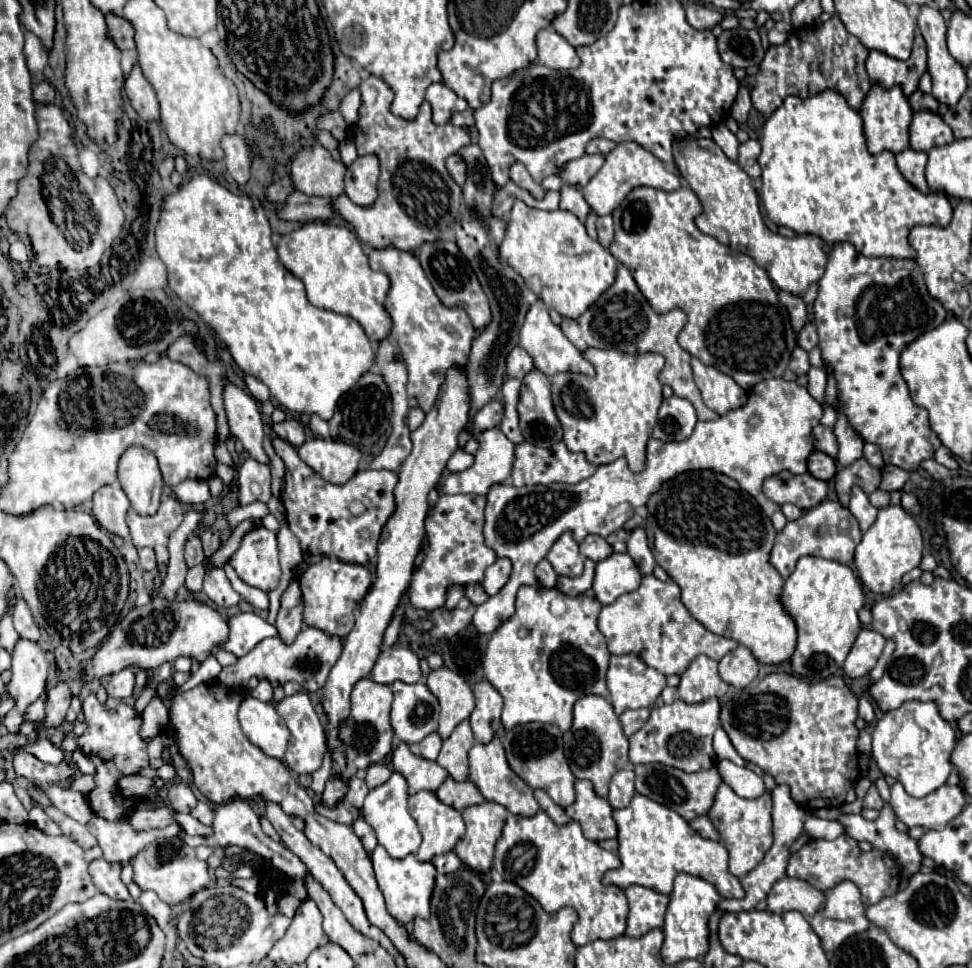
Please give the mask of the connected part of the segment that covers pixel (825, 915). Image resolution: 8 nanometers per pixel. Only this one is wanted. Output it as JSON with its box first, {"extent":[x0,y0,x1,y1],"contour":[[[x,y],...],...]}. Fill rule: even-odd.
{"extent":[809,881,871,951],"contour":[[[843,881],[827,891],[827,903],[809,919],[821,939],[823,951],[835,951],[847,937],[867,931],[871,925],[861,903],[859,887]]]}

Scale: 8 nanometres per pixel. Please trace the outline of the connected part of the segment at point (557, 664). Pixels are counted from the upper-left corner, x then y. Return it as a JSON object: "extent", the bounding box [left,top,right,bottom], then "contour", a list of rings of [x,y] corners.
{"extent":[483,585,609,731],"contour":[[[521,585],[517,593],[517,611],[507,621],[503,621],[491,635],[483,659],[483,671],[489,683],[503,695],[503,727],[511,729],[519,723],[553,723],[561,731],[571,727],[573,703],[583,695],[601,695],[607,697],[605,673],[609,667],[609,649],[605,635],[597,629],[597,617],[601,603],[595,597],[587,595],[563,595],[559,589],[547,589],[543,585]]]}

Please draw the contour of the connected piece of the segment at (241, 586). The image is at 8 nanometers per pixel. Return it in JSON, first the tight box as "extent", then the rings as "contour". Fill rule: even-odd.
{"extent":[223,561,269,611],"contour":[[[229,561],[223,565],[223,569],[225,569],[225,573],[227,573],[227,577],[229,577],[231,585],[233,585],[233,589],[235,589],[245,601],[249,601],[249,603],[251,603],[253,607],[257,607],[257,609],[267,611],[267,607],[269,607],[269,597],[267,597],[265,591],[261,591],[261,589],[257,589],[257,587],[251,587],[251,585],[247,585],[245,581],[241,581]]]}

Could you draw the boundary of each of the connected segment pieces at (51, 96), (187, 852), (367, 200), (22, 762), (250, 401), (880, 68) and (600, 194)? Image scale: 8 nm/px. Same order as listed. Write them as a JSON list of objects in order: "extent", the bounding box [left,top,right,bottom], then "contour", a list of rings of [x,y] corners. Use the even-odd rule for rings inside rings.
[{"extent":[33,81,55,105],"contour":[[[41,81],[41,83],[35,85],[35,89],[33,89],[33,99],[35,99],[37,103],[43,103],[43,105],[53,103],[53,101],[55,101],[55,89],[53,89],[47,81]]]},{"extent":[131,837,209,905],"contour":[[[179,837],[171,839],[157,839],[149,843],[135,859],[131,859],[133,871],[135,871],[135,883],[145,889],[145,891],[155,891],[159,899],[163,899],[169,905],[177,905],[191,897],[193,893],[201,891],[203,887],[209,885],[209,869],[207,863],[197,859],[195,849],[185,845]]]},{"extent":[345,153,379,207],"contour":[[[375,153],[357,157],[345,173],[345,193],[349,199],[361,207],[371,205],[377,199],[377,179],[379,179],[379,159]]]},{"extent":[13,753,75,789],"contour":[[[19,753],[19,755],[15,755],[13,767],[15,767],[17,775],[29,779],[39,789],[47,789],[49,785],[65,781],[65,779],[69,779],[75,773],[75,769],[69,763],[47,765],[47,763],[39,761],[37,757],[33,757],[31,753]]]},{"extent":[223,383,271,465],"contour":[[[233,383],[225,385],[223,399],[225,399],[225,411],[227,411],[231,433],[243,443],[245,451],[255,461],[269,465],[271,463],[269,455],[263,449],[265,431],[263,431],[263,419],[257,401],[251,395],[247,395],[243,389],[235,387]]]},{"extent":[865,29,927,97],"contour":[[[917,29],[915,33],[915,43],[913,43],[913,53],[907,61],[893,59],[881,51],[869,51],[867,63],[865,63],[867,75],[871,81],[891,89],[893,85],[901,85],[903,93],[909,97],[917,87],[921,75],[927,71],[927,51],[925,51],[925,41]]]},{"extent":[583,141,681,215],"contour":[[[627,141],[627,143],[619,143],[605,157],[603,167],[583,187],[583,197],[597,215],[611,215],[621,205],[621,201],[627,197],[627,193],[635,187],[641,187],[641,185],[661,189],[661,191],[675,191],[681,187],[681,179],[673,171],[669,171],[661,159],[657,159],[655,155],[651,155],[643,147],[639,147],[637,143]]]}]

